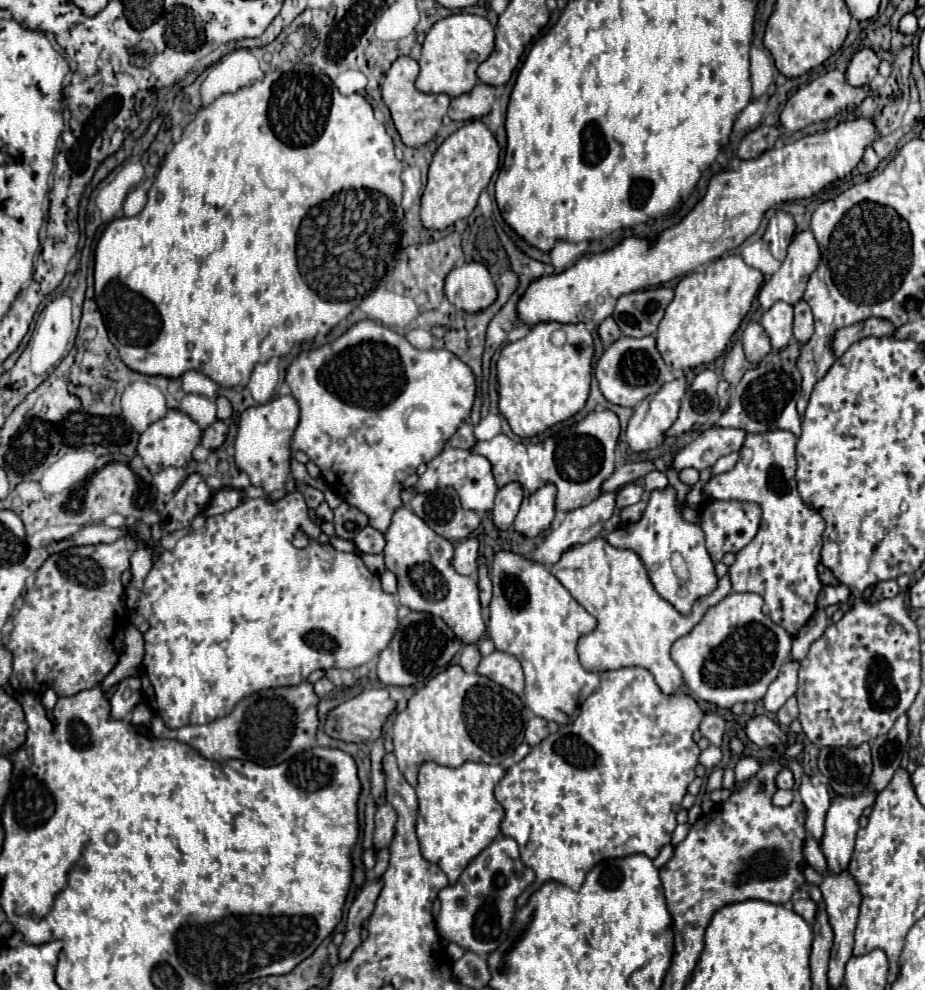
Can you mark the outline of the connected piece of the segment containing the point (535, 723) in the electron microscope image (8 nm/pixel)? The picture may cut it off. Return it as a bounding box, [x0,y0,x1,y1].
[525,718,549,746]

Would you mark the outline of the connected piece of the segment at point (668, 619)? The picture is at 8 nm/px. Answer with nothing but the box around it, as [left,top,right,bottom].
[549,536,701,696]

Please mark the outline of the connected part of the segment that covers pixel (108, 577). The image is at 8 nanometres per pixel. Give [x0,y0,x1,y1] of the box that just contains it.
[7,520,139,698]

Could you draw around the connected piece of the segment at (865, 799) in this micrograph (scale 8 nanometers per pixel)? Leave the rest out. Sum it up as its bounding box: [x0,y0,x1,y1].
[821,792,877,874]

